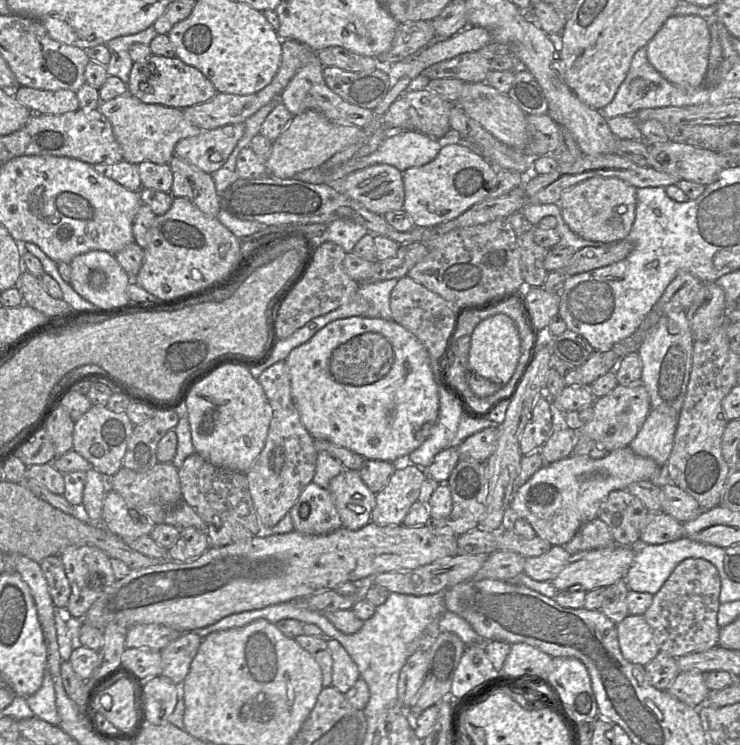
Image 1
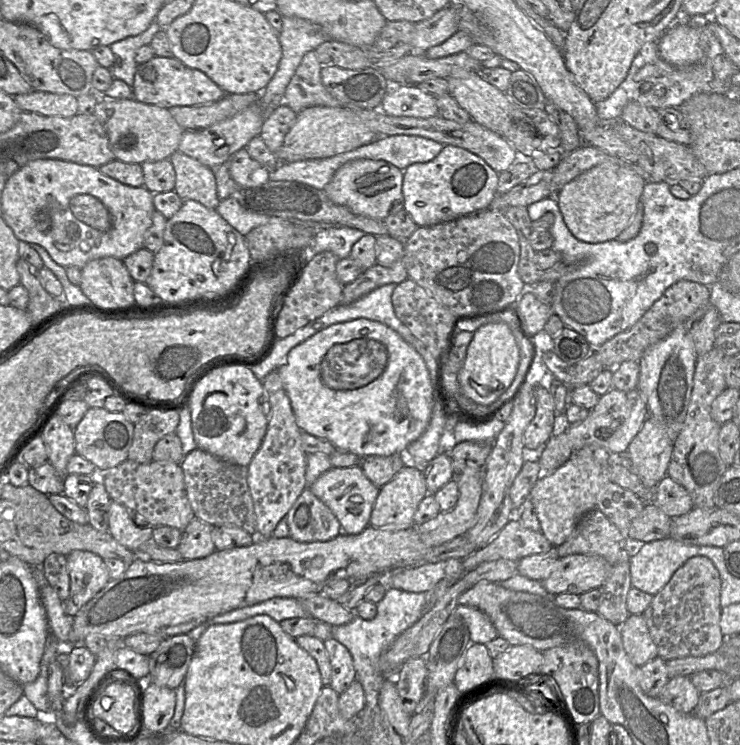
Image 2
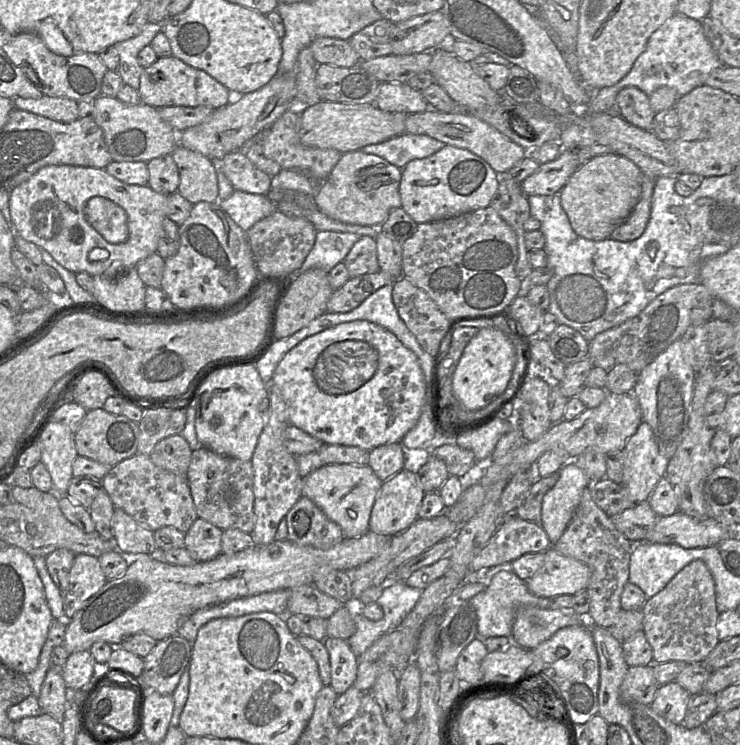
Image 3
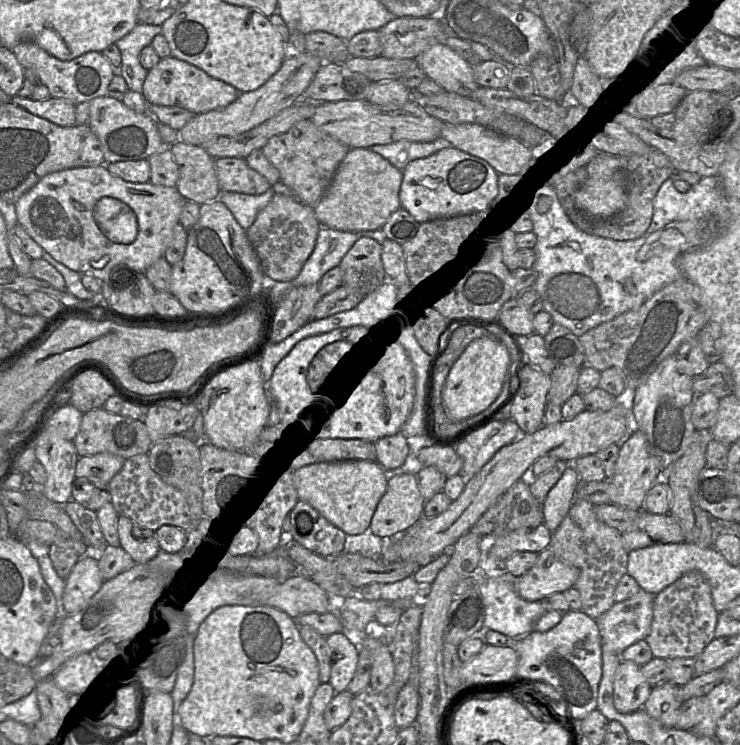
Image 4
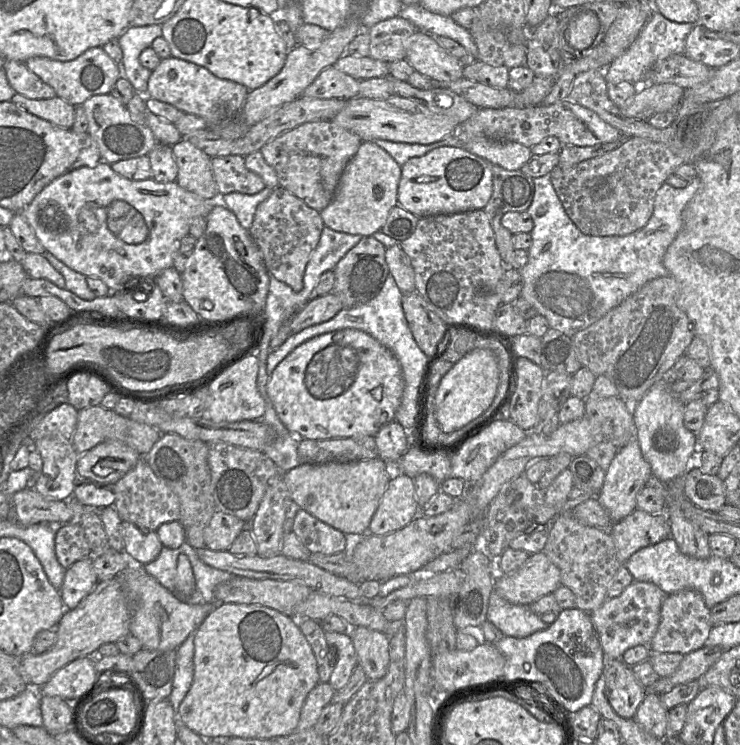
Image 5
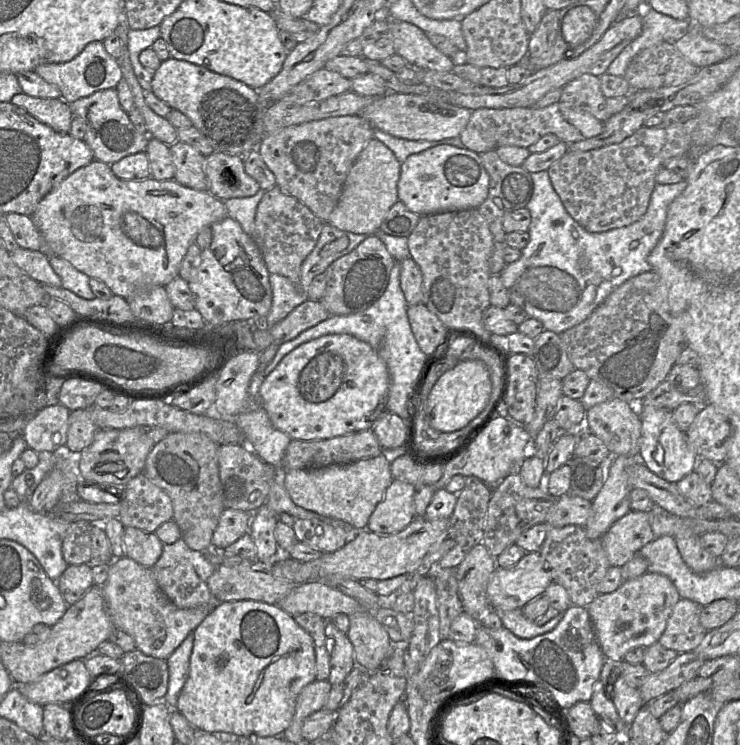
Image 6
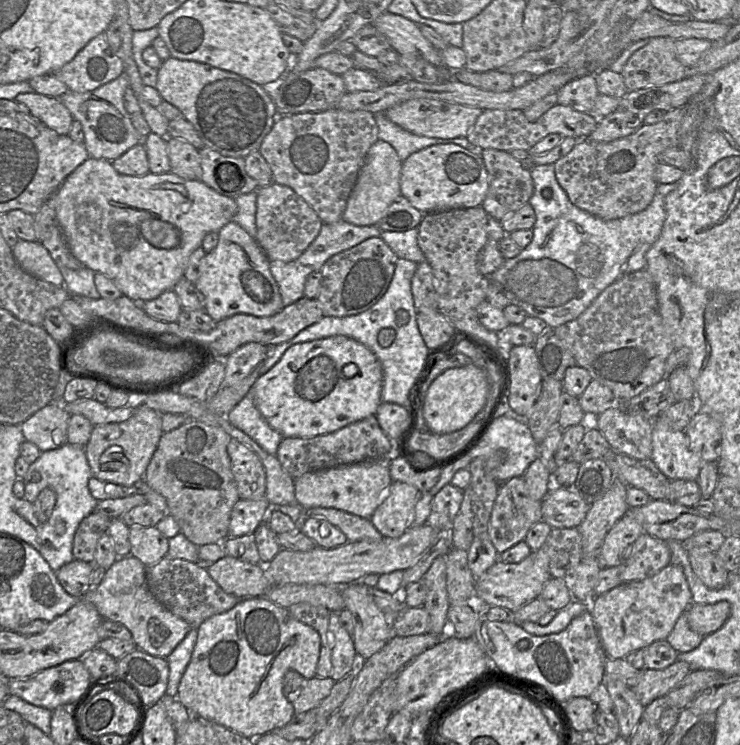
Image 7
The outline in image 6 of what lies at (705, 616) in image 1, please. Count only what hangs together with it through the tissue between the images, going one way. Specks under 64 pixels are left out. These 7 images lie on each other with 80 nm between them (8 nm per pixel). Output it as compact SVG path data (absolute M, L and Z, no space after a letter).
M681 597L672 610L659 643L679 653L693 651L708 632L700 622L702 607Z

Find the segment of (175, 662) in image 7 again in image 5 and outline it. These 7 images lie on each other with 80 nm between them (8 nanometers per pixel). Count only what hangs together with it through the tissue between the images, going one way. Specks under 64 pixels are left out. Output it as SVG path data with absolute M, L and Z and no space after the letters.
M194 633L176 649L176 668L172 691L168 697L178 719L178 708L190 690L194 676Z

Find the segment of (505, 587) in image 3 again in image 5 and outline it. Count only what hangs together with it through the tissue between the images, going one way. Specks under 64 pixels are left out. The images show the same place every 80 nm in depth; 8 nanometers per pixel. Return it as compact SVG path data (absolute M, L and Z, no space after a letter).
M494 590L489 598L487 620L505 636L514 638L526 638L551 626L544 623L541 617L531 610L530 605L512 604Z

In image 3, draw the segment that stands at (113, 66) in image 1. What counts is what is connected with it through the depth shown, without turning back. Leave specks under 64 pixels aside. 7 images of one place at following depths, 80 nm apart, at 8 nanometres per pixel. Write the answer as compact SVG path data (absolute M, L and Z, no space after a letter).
M147 23L138 36L115 45L119 54L117 72L124 84L139 90L140 77L144 68L138 63L138 55L146 46L151 45L154 37L161 31L163 31L163 25Z

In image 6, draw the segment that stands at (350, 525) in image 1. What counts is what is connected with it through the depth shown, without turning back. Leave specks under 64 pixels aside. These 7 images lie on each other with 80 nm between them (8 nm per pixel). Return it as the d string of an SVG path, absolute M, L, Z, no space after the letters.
M386 455L361 459L349 464L286 470L284 484L292 501L306 509L367 529L369 518L393 481Z

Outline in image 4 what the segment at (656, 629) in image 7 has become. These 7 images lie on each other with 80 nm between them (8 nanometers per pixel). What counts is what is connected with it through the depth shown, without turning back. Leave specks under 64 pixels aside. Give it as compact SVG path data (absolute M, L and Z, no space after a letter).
M642 588L630 598L615 602L597 620L603 644L621 654L630 645L645 640L653 620L655 595Z

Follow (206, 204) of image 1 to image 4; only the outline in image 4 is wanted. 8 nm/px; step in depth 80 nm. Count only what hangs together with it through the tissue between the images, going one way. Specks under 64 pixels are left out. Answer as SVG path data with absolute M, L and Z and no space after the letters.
M179 140L166 147L170 148L179 168L179 179L176 186L178 192L187 201L193 201L199 205L219 200L221 189L216 174L215 159L201 146L190 145Z

